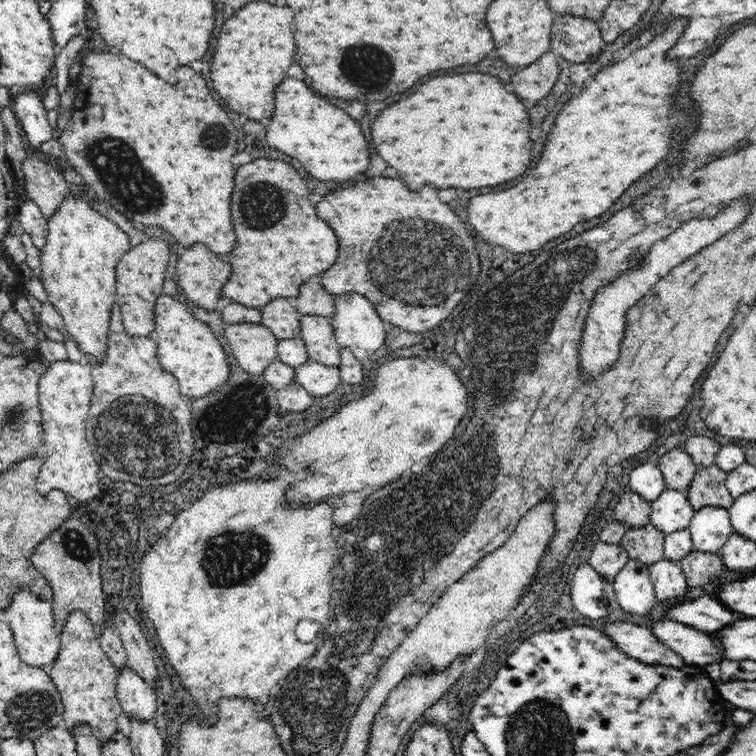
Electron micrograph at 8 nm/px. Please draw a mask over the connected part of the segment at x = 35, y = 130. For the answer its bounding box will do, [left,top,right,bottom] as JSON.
[12,89,55,154]

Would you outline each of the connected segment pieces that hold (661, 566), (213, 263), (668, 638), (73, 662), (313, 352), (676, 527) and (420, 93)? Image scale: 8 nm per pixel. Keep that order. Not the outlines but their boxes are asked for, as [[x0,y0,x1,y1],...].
[[649,558,688,602],[170,242,230,310],[648,619,725,668],[49,610,123,744],[301,315,341,367],[650,487,695,535],[372,72,532,190]]

